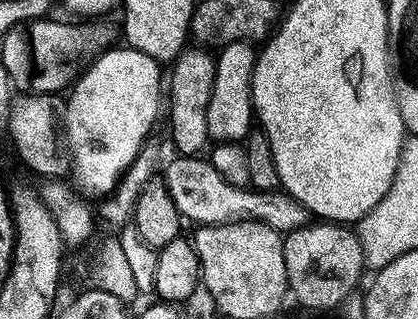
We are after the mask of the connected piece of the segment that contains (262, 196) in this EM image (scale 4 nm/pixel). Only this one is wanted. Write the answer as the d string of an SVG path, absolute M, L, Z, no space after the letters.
M176 156L170 161L174 165L191 165L191 189L195 191L195 207L191 207L190 222L215 226L218 223L235 222L243 219L255 219L265 223L280 233L292 231L294 228L306 226L309 212L299 200L287 192L276 189L272 192L256 191L249 187L239 187L225 181L220 171L210 160L200 156Z

